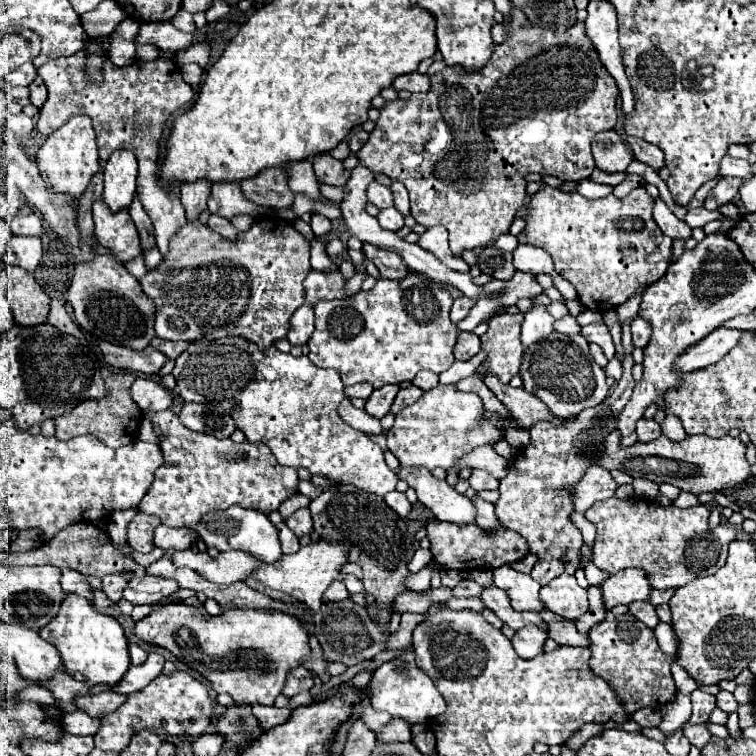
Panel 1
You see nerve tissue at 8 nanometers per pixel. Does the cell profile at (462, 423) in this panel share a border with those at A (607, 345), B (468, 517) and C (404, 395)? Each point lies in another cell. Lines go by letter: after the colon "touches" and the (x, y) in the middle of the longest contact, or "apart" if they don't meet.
A: apart
B: touches (417, 466)
C: touches (409, 404)

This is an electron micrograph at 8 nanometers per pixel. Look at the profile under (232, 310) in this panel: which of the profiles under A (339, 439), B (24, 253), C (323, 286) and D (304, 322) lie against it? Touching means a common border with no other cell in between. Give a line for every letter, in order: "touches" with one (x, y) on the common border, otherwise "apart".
A: touches (234, 336)
B: apart
C: touches (303, 286)
D: touches (290, 319)

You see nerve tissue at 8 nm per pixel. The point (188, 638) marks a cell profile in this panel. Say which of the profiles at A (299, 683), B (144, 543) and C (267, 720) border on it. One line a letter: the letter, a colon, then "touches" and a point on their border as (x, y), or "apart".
A: touches (287, 676)
B: apart
C: touches (262, 704)

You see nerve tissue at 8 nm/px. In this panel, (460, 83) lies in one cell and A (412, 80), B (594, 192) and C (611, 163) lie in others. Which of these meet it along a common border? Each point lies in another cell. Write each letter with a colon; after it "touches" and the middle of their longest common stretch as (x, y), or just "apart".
A: touches (424, 91)
B: touches (582, 178)
C: touches (591, 144)

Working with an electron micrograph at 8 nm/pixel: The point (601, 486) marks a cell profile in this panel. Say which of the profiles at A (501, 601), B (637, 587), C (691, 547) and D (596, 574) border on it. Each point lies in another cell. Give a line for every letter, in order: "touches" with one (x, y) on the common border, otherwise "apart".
A: apart
B: apart
C: touches (596, 501)
D: apart

